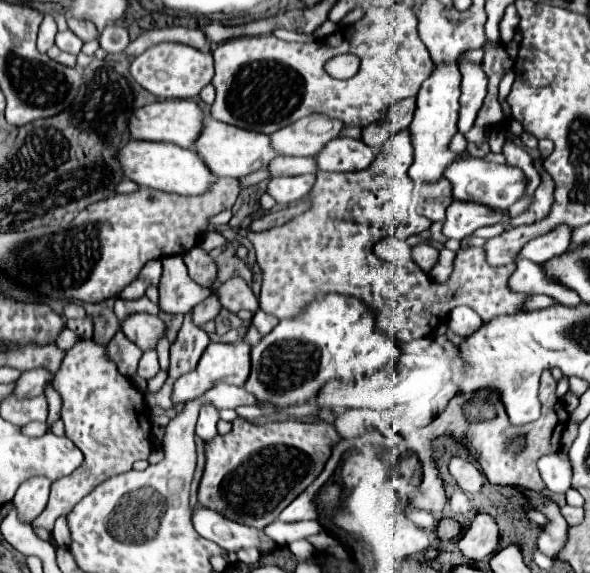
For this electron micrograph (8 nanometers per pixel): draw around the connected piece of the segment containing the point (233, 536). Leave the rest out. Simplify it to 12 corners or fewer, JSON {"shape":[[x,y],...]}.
{"shape":[[199,506],[195,530],[227,552],[255,546],[261,552],[275,542],[245,524],[237,524]]}

